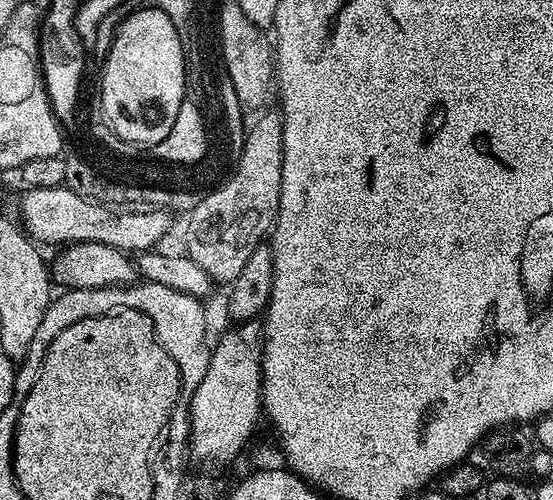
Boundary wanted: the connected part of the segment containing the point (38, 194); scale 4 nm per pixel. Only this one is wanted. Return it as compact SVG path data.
M66 185L57 188L24 189L22 193L23 199L19 202L17 214L23 229L39 244L96 242L124 252L150 251L157 246L162 234L169 227L167 214L163 210L139 208L135 210L136 214L118 214L118 209L78 195Z

